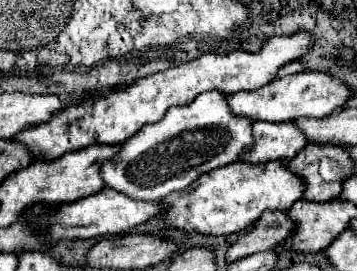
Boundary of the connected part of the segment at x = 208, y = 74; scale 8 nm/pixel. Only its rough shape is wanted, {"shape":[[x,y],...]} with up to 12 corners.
{"shape":[[314,47],[208,53],[24,131],[40,161],[124,143],[204,91],[260,89]]}

